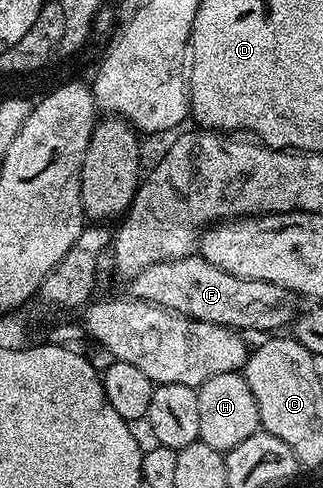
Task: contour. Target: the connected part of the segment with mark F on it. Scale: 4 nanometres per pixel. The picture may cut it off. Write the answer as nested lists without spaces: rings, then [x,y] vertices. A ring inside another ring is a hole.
[[[196,253],[186,254],[184,258],[168,258],[143,267],[128,282],[128,293],[134,298],[197,321],[230,327],[237,332],[284,331],[281,329],[284,326],[286,329],[292,323],[299,310],[298,299],[292,290],[263,280],[243,280],[239,276],[231,276],[231,272],[223,272],[223,268],[207,264],[207,260]]]

